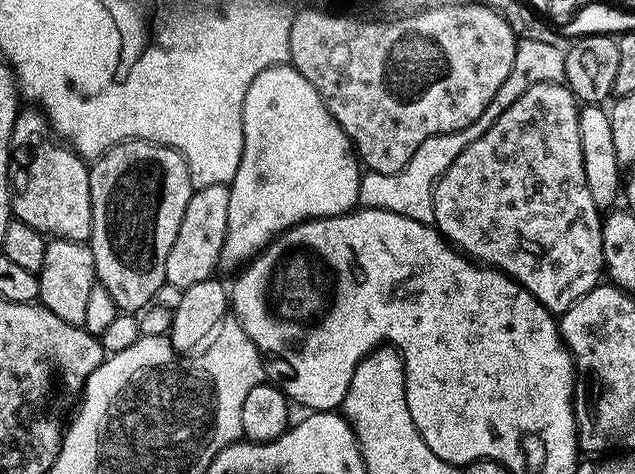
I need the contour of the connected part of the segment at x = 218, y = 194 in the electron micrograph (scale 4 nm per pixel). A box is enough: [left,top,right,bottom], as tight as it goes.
[165,184,231,290]

